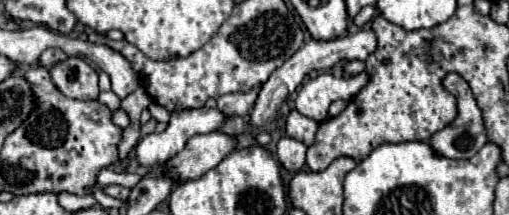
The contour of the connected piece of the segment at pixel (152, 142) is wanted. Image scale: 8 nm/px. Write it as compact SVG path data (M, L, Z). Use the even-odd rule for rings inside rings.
M210 107L186 109L180 113L172 113L166 131L150 133L136 145L136 161L144 167L156 167L164 163L172 155L180 153L186 141L198 133L212 133L216 131L226 117Z

